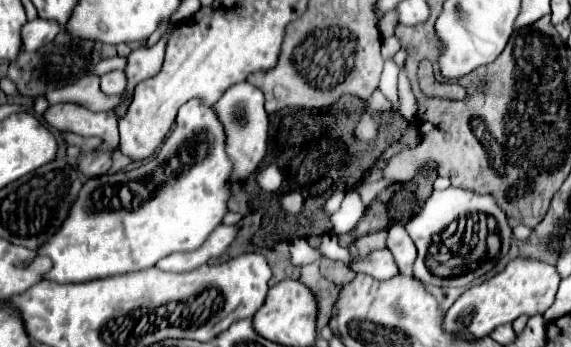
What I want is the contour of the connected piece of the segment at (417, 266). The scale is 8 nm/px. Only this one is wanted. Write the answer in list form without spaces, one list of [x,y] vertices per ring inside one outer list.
[[[450,186],[450,188],[442,190],[442,192],[432,192],[432,196],[424,202],[424,206],[422,206],[422,208],[420,208],[420,210],[406,222],[406,226],[404,226],[406,232],[408,232],[408,236],[414,240],[416,250],[418,250],[418,256],[416,256],[416,260],[414,260],[414,278],[416,278],[416,280],[420,280],[420,282],[424,282],[424,284],[432,284],[432,286],[446,286],[444,278],[438,278],[438,276],[430,274],[428,268],[426,268],[428,246],[430,246],[434,234],[440,234],[452,220],[458,220],[460,216],[466,216],[466,214],[470,214],[472,210],[476,210],[478,214],[490,214],[490,216],[496,218],[498,228],[500,228],[500,242],[502,242],[502,246],[500,246],[500,254],[506,256],[506,252],[508,252],[508,248],[510,248],[510,236],[512,236],[512,230],[508,228],[506,214],[496,206],[494,198],[492,198],[492,196],[482,196],[482,194],[472,194],[470,190],[460,190],[460,188]]]

